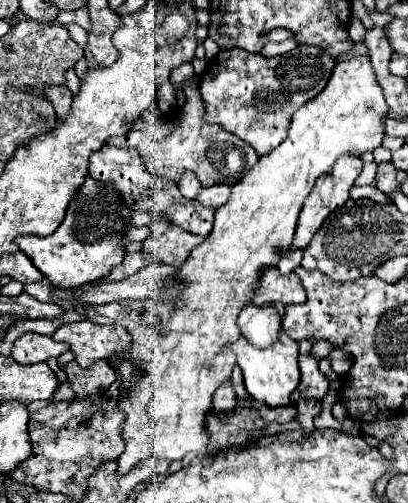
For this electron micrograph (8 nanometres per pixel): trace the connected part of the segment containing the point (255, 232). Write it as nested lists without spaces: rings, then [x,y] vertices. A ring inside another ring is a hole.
[[[366,54],[366,56],[354,56],[354,58],[350,58],[348,62],[338,62],[336,68],[334,68],[334,72],[332,72],[332,76],[330,76],[330,80],[328,80],[328,84],[326,84],[326,88],[324,88],[316,98],[312,98],[312,102],[306,102],[304,106],[300,106],[300,110],[296,110],[296,114],[292,116],[292,126],[290,126],[288,138],[286,138],[276,150],[272,150],[270,154],[262,156],[262,158],[256,162],[256,166],[252,166],[252,170],[248,170],[246,176],[244,176],[238,184],[232,186],[232,196],[230,196],[230,200],[226,202],[226,206],[216,208],[216,220],[214,220],[214,228],[212,228],[210,236],[208,236],[200,246],[196,246],[196,248],[190,252],[188,260],[178,268],[178,278],[180,278],[184,284],[188,284],[188,286],[186,286],[186,290],[184,290],[180,296],[176,296],[176,298],[170,298],[170,300],[112,302],[112,304],[104,304],[104,306],[84,306],[84,302],[72,302],[62,298],[52,298],[52,282],[48,282],[48,278],[42,278],[40,282],[34,282],[34,284],[24,284],[24,292],[30,294],[30,296],[36,298],[36,300],[54,302],[54,304],[58,304],[60,308],[64,308],[64,310],[76,310],[82,318],[88,318],[90,322],[96,322],[96,324],[122,324],[122,326],[128,330],[128,334],[132,336],[132,348],[130,348],[130,352],[128,352],[128,358],[130,358],[130,360],[136,360],[144,372],[142,372],[142,374],[136,374],[136,376],[132,378],[128,396],[120,400],[120,406],[122,406],[122,410],[124,410],[124,414],[126,414],[126,420],[124,420],[124,424],[122,424],[122,438],[124,438],[124,442],[126,442],[126,448],[124,448],[122,456],[118,458],[118,474],[126,474],[130,468],[134,468],[134,466],[138,464],[138,458],[146,458],[146,456],[150,456],[150,454],[156,454],[158,458],[164,458],[164,460],[168,460],[168,462],[182,460],[188,452],[206,454],[206,446],[208,446],[206,412],[208,412],[208,408],[210,408],[210,404],[212,404],[212,394],[214,394],[214,390],[216,390],[226,378],[230,378],[232,368],[234,368],[234,364],[236,364],[236,356],[228,350],[228,344],[232,344],[232,342],[236,342],[236,340],[240,338],[240,328],[238,328],[238,324],[236,324],[236,318],[238,318],[240,310],[252,302],[252,294],[254,294],[254,290],[256,290],[256,286],[258,286],[260,270],[262,270],[264,266],[276,266],[276,262],[280,260],[280,252],[278,252],[278,250],[282,248],[282,252],[286,252],[286,250],[290,248],[292,238],[294,238],[294,232],[296,232],[298,214],[300,214],[300,210],[302,210],[302,206],[304,206],[304,198],[310,194],[310,190],[312,190],[316,178],[320,178],[320,174],[326,174],[328,170],[332,170],[332,164],[336,162],[338,156],[342,156],[342,154],[356,154],[356,156],[360,156],[360,154],[364,154],[366,150],[374,150],[376,146],[382,144],[382,138],[384,138],[384,128],[382,128],[382,124],[380,124],[382,118],[388,118],[388,106],[384,104],[382,88],[380,88],[380,84],[376,82],[376,76],[374,76],[374,70],[372,70],[372,64],[370,64],[370,56],[368,56],[368,54]],[[174,304],[178,306],[178,310],[172,310]]]

